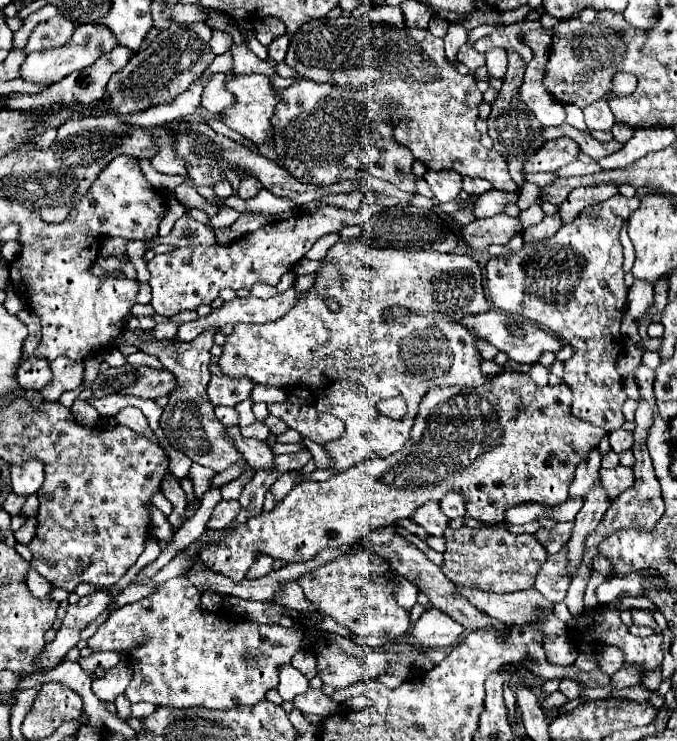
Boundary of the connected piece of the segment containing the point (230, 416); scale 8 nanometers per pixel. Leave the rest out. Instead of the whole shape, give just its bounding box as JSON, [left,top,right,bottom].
[215,408,239,426]

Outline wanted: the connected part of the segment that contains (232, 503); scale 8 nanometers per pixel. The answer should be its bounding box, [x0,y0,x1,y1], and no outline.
[205,500,241,530]

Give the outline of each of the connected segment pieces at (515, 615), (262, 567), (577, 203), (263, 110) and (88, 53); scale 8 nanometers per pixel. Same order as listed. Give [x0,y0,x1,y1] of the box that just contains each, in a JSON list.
[[455,584,553,624],[251,556,273,578],[559,184,617,224],[221,74,279,142],[21,22,117,84]]

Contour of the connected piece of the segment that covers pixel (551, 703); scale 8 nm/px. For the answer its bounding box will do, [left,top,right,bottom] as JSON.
[541,692,567,712]

